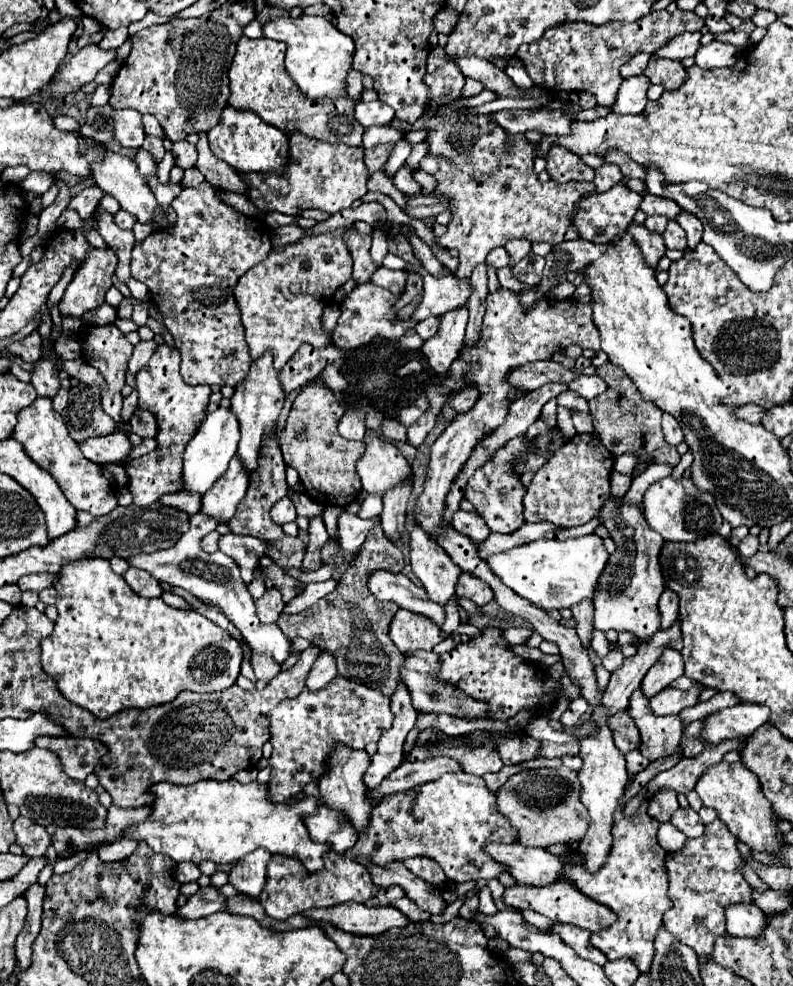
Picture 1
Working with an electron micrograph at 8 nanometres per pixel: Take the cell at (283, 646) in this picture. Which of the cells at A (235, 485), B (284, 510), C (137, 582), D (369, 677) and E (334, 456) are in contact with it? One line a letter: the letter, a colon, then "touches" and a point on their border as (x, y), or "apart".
A: touches (210, 516)
B: apart
C: touches (147, 571)
D: touches (283, 631)
E: apart

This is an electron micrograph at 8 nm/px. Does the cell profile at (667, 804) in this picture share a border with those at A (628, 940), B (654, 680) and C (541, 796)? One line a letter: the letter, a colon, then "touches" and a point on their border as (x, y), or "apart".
A: touches (651, 816)
B: apart
C: apart

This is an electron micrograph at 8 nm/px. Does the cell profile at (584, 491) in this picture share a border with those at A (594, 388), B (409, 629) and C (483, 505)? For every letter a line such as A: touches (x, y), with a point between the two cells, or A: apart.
A: apart
B: apart
C: touches (523, 505)

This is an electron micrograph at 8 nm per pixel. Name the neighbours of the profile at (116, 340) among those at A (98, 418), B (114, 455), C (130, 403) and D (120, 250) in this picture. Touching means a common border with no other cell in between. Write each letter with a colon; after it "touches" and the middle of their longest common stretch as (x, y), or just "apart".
A: touches (105, 410)
B: touches (121, 430)
C: touches (121, 412)
D: apart

